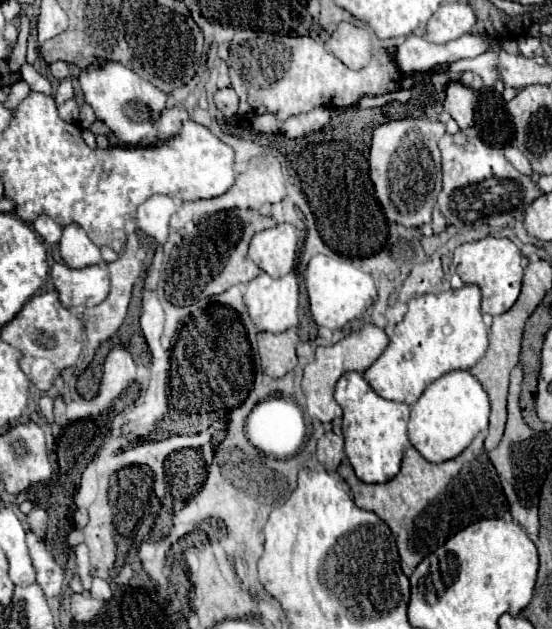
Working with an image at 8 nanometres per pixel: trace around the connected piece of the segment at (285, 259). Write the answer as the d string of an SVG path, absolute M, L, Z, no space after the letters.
M280 223L252 237L248 257L270 277L282 277L294 271L296 249L298 249L296 229L288 223Z

